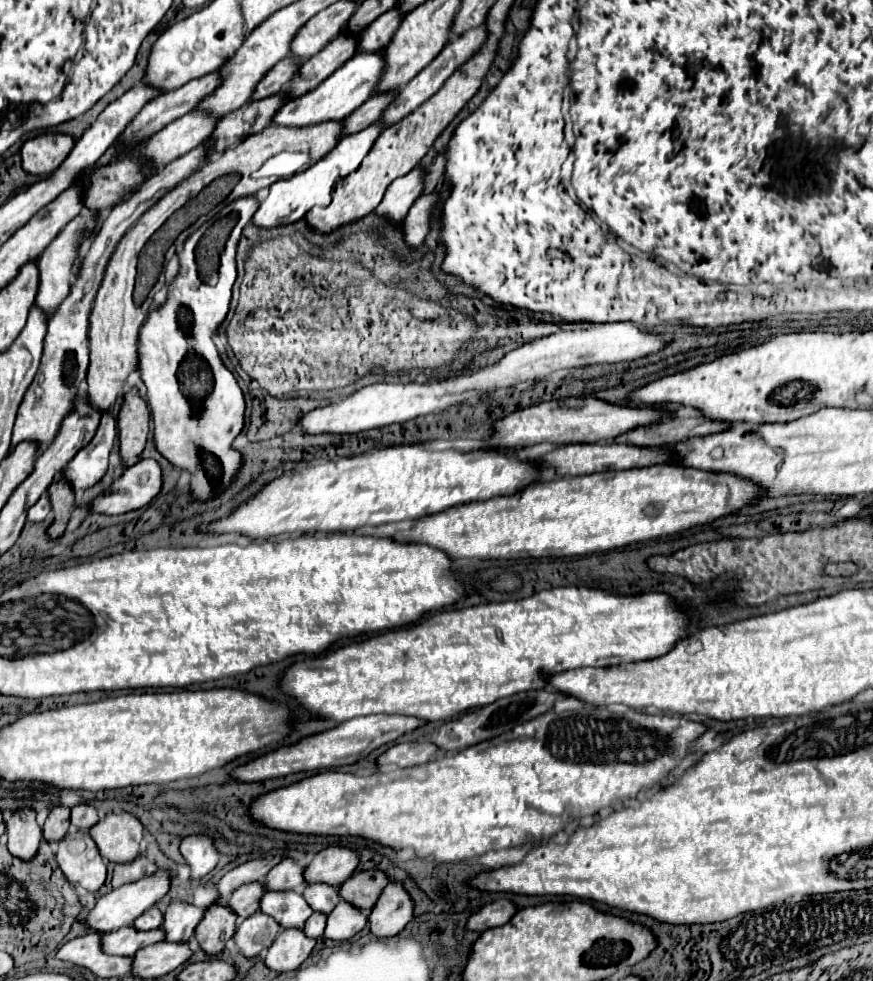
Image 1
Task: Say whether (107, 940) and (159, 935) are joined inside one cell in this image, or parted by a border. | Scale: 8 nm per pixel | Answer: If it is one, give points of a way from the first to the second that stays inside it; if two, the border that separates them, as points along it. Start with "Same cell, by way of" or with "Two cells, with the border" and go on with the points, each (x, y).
Same cell, by way of (123, 946)

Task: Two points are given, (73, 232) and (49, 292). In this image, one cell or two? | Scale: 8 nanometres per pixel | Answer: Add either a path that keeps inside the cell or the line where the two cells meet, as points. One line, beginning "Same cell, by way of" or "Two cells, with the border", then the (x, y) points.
Same cell, by way of (49, 288)

